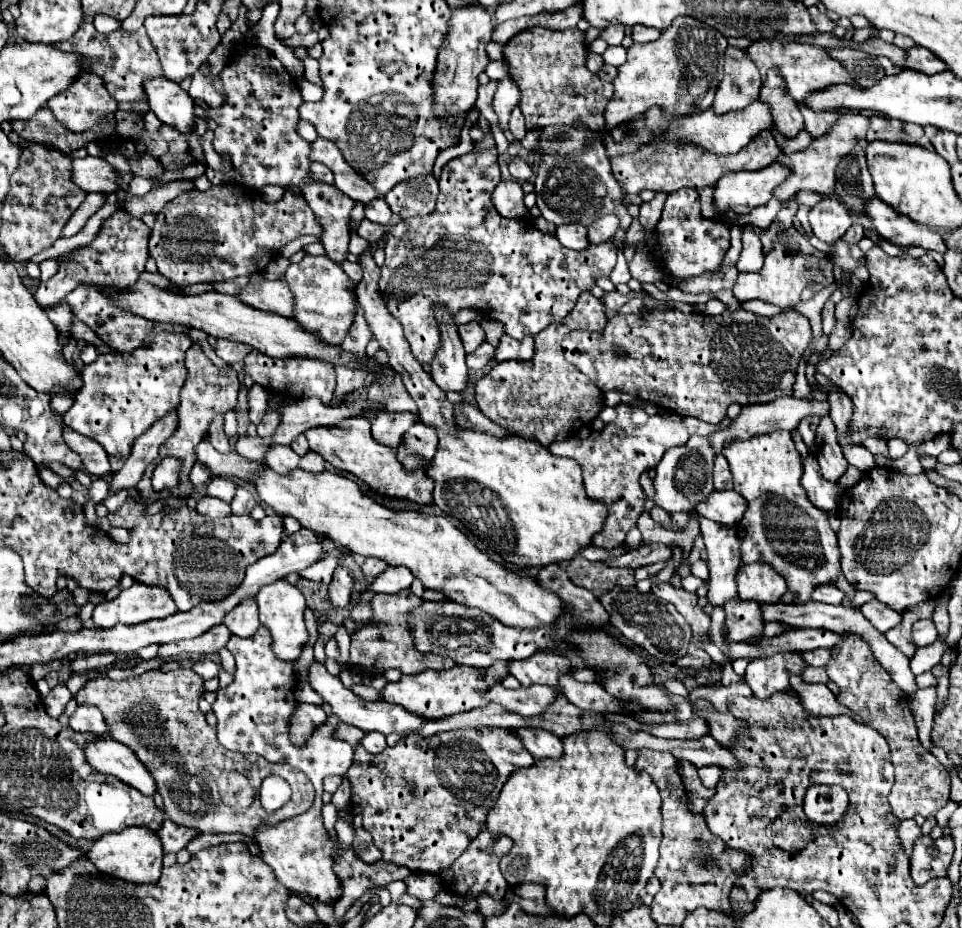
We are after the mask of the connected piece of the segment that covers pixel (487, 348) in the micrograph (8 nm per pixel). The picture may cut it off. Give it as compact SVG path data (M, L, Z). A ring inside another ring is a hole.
M483 341L481 347L479 347L475 353L467 355L467 367L473 369L473 371L483 369L483 367L493 359L493 353L495 353L495 347L489 345L487 341Z

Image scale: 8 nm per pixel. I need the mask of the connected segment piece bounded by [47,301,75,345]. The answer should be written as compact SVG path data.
M61 301L57 307L49 309L47 315L49 315L51 323L55 327L59 327L59 339L63 339L63 345L67 345L71 339L71 327L73 327L73 319L75 319L73 309L69 307L67 301Z

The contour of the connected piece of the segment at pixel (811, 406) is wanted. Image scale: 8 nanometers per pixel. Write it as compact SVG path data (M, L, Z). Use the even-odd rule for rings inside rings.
M783 397L783 399L775 399L775 403L755 403L755 405L747 405L741 409L739 417L733 421L733 425L727 429L727 431L721 431L721 433L715 433L711 435L711 443L713 443L713 449L715 453L721 453L723 445L727 441L733 441L733 439L747 439L751 435L759 435L759 433L765 433L765 431L775 431L775 429L787 429L787 431L793 431L801 419L805 417L825 417L827 415L827 401L815 401L815 399L799 399L799 397Z

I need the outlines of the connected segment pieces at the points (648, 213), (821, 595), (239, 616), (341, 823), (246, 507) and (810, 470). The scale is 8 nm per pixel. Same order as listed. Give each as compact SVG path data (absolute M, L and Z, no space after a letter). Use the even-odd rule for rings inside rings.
M657 193L653 201L647 201L641 205L641 213L639 213L639 223L645 231L653 231L655 223L659 221L659 215L663 211L663 203L665 203L667 193Z
M823 585L817 591L813 591L813 599L815 601L823 601L823 603L831 603L831 605L839 605L841 603L841 595L837 597L839 589L833 585Z
M247 599L247 601L239 603L235 609L231 609L231 611L225 615L223 625L227 625L233 635L251 637L251 635L261 627L255 599Z
M339 819L335 824L339 842L343 848L350 848L354 838L354 829L346 821Z
M237 489L235 497L233 497L233 501L231 501L233 515L249 515L255 505L257 505L257 501L255 501L253 493L247 491L247 489Z
M807 457L803 467L805 467L805 471L801 477L801 485L807 491L807 497L811 499L811 503L815 503L815 507L819 507L823 511L837 509L841 493L837 493L835 483L823 479L823 475L819 473L819 465L817 465L815 457Z

